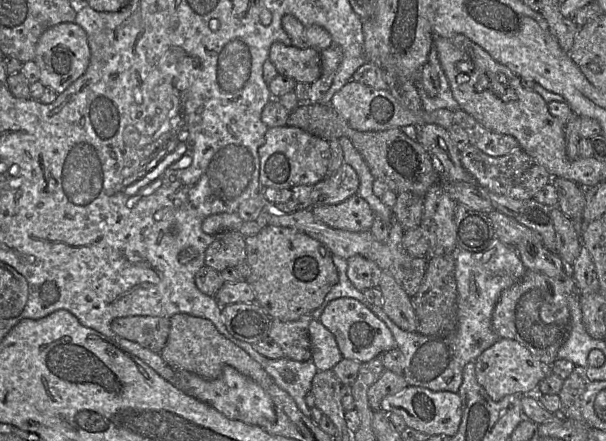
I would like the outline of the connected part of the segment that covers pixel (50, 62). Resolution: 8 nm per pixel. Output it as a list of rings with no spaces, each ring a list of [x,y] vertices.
[[[74,22],[60,23],[50,27],[39,38],[33,61],[40,71],[39,82],[58,94],[62,93],[88,68],[90,47],[86,32]]]

